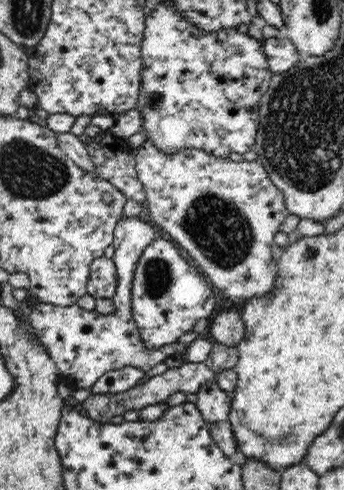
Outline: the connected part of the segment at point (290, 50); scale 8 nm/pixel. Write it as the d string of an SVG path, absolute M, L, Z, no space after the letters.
M283 34L264 38L262 47L264 47L264 55L266 55L268 66L273 74L285 74L302 58L294 43Z

